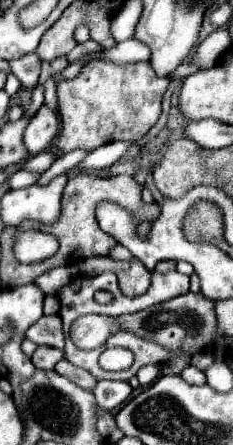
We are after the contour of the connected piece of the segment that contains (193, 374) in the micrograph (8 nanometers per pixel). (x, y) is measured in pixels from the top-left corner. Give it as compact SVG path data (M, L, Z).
M188 365L188 367L182 371L182 379L188 381L188 383L194 383L194 385L204 385L204 383L206 383L204 371L200 371L198 367L192 367L192 365Z

